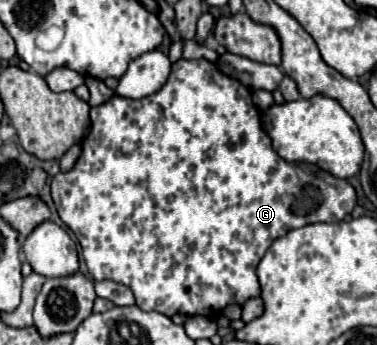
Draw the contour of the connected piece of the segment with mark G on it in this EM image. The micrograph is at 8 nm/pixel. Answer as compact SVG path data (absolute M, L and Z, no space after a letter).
M180 58L176 64L172 64L172 72L166 84L158 92L140 100L112 96L106 104L92 108L90 118L92 118L92 130L82 142L80 158L76 160L70 172L58 172L52 178L52 184L50 184L52 200L56 204L60 220L76 234L82 246L82 256L84 256L90 276L94 280L112 280L112 282L128 286L134 292L136 306L142 310L156 310L168 318L172 318L174 314L186 314L186 316L200 314L208 318L218 318L220 312L228 304L242 306L246 300L262 294L260 282L256 276L256 266L276 238L284 236L286 232L294 228L302 228L306 224L340 222L346 214L352 212L356 204L356 192L346 180L336 180L334 176L322 170L306 172L298 164L288 164L280 156L276 156L272 142L268 140L268 134L260 126L260 112L252 102L250 90L242 86L238 80L222 74L208 60Z

